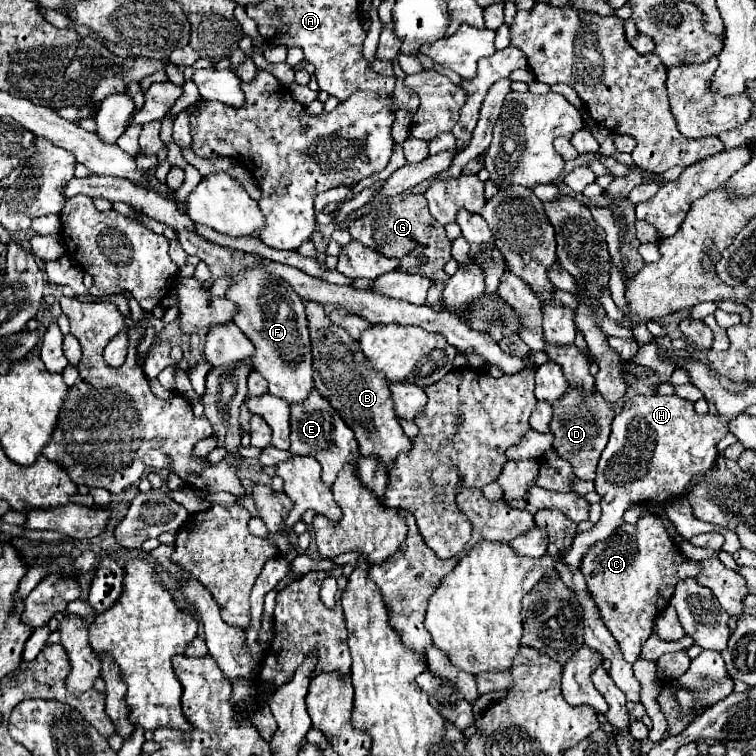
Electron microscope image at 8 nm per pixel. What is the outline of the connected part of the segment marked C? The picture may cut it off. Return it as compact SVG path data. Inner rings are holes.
M643 513L635 525L625 523L609 539L597 543L581 561L581 573L605 627L617 639L625 661L633 663L651 635L655 619L669 605L675 583L697 575L699 563L683 557L657 515Z

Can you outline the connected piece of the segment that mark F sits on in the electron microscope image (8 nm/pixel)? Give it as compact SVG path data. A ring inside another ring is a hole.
M263 271L233 275L233 285L225 297L239 305L235 325L255 345L253 367L267 379L269 393L291 405L303 403L313 391L313 355L301 297L289 291L285 283L277 283L271 275L263 275Z

